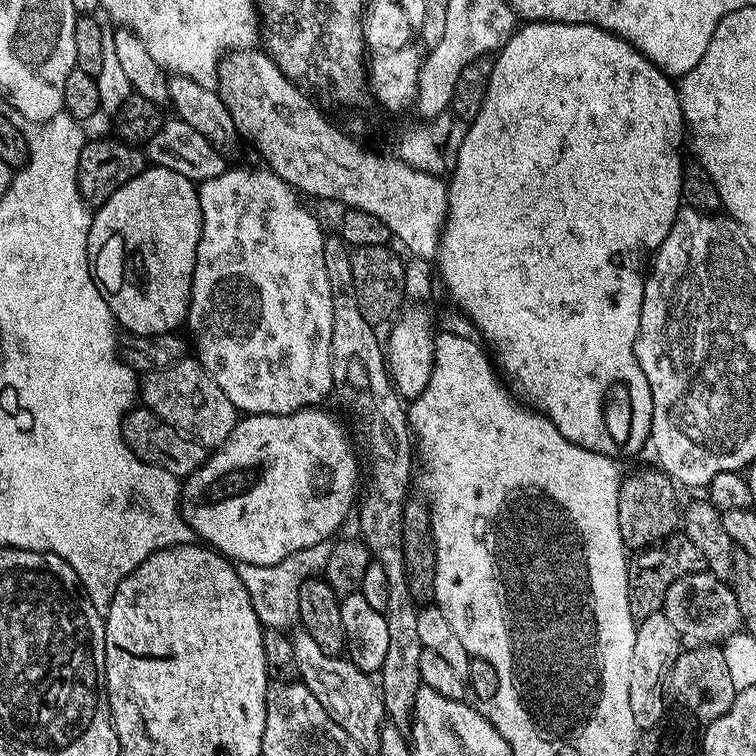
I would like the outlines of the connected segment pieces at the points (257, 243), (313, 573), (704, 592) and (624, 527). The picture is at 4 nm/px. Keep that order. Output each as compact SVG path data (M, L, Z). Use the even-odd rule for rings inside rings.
M229 167L218 174L218 178L199 181L202 230L192 275L186 328L196 339L195 355L199 364L241 413L289 416L291 412L323 405L323 400L334 392L334 306L324 261L326 232L300 205L301 197L287 182L267 167L259 167Z
M325 542L315 544L306 550L298 550L287 556L282 562L270 566L243 565L240 577L250 594L250 602L254 606L254 614L258 614L264 628L279 628L288 630L297 623L300 611L298 598L302 586L308 580L319 577L326 566L326 558L330 558L332 544Z
M710 571L684 575L667 591L662 609L677 630L685 649L721 645L741 631L741 616L737 614L737 599L731 585Z
M663 470L656 472L636 472L633 476L625 475L620 482L620 493L618 494L618 526L624 539L625 545L632 550L643 550L659 545L668 539L681 527L682 508L676 505L677 485L671 476Z

